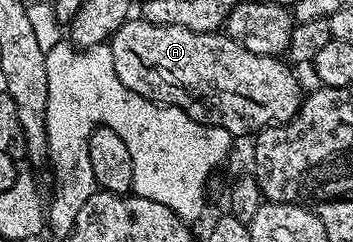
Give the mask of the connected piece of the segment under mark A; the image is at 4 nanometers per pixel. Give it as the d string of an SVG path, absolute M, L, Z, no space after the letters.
M131 18L115 30L108 43L112 50L112 62L116 74L124 82L124 86L128 86L128 90L132 90L136 95L142 96L146 100L152 100L156 104L176 107L180 111L188 113L196 122L211 124L213 128L228 130L231 137L246 136L249 132L257 134L272 124L289 124L292 117L296 116L302 109L304 91L302 92L297 78L294 77L295 69L285 59L277 56L265 56L264 54L252 54L252 50L244 50L244 46L240 46L240 42L236 42L231 36L222 32L193 32L192 30L184 30L184 26L156 26L141 18Z

